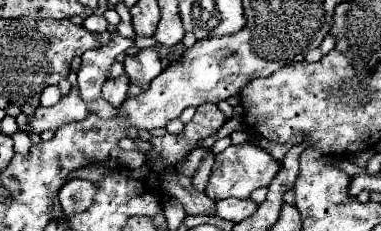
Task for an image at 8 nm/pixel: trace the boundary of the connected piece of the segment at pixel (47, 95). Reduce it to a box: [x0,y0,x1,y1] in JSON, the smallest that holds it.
[40,86,62,107]

